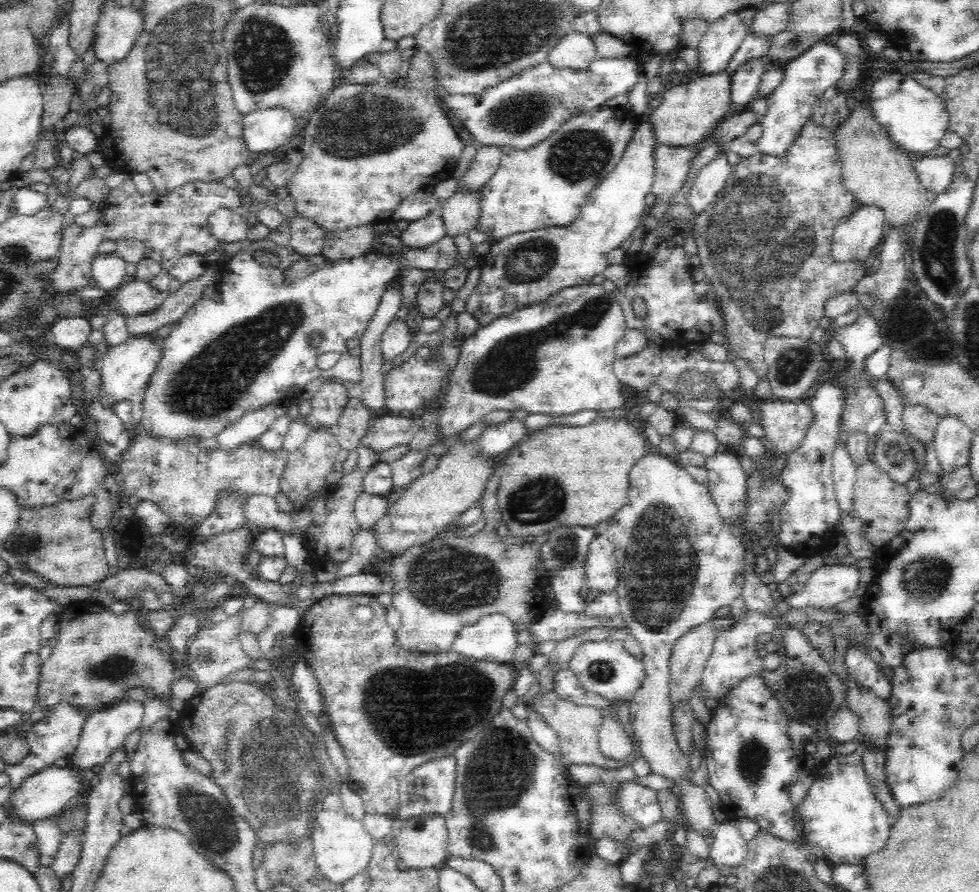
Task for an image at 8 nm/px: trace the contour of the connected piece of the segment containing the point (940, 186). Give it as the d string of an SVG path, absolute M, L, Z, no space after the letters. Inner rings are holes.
M928 154L916 160L916 171L924 188L933 196L944 194L950 188L957 171L954 160L949 156Z

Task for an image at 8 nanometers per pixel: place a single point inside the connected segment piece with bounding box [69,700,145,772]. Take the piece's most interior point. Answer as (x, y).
(105, 732)

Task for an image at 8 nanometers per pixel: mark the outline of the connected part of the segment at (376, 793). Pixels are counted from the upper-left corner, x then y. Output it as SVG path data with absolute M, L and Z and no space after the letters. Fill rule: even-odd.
M329 595L315 600L303 613L299 624L294 631L297 648L304 653L304 657L308 659L308 663L312 665L312 669L320 681L324 695L328 700L331 716L333 719L333 728L336 734L337 743L343 749L344 755L348 760L348 776L346 784L362 799L363 807L367 814L391 815L396 810L398 787L400 781L422 764L430 763L432 760L444 759L452 757L454 752L468 740L476 737L488 724L494 719L494 716L500 712L502 708L502 700L506 693L513 688L515 679L515 668L512 664L490 662L487 660L476 659L474 657L464 656L454 649L446 649L442 652L435 653L413 653L404 650L397 643L394 629L390 627L387 621L387 609L377 601L377 597L370 595L350 595L338 596ZM358 608L369 608L371 612L371 620L365 621L362 616L362 610Z

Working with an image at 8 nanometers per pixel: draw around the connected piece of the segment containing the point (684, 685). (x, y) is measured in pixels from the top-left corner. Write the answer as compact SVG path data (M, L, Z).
M713 619L692 625L671 644L668 657L669 696L676 700L689 700L699 684L700 675L712 654L717 634Z

